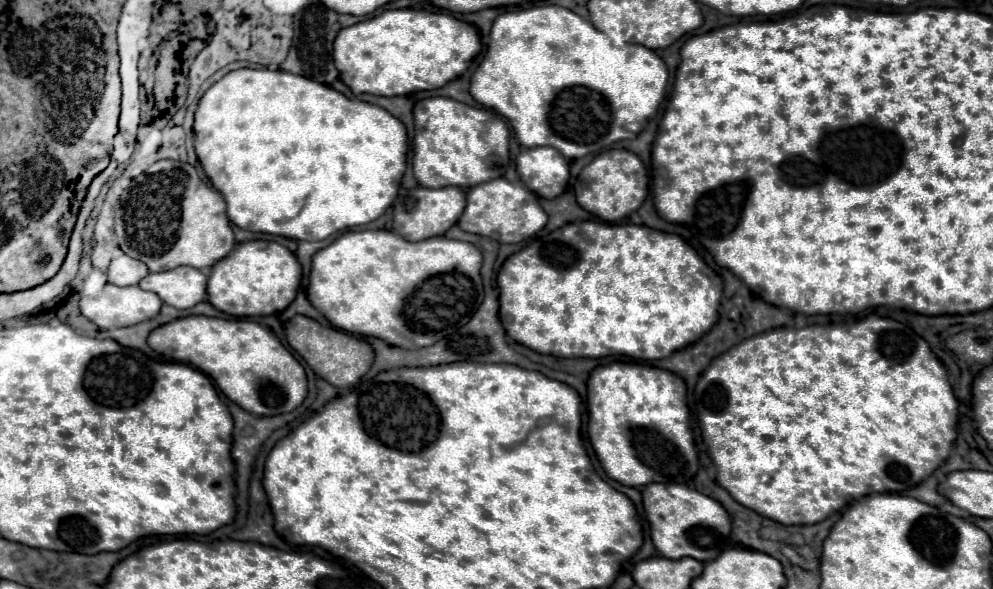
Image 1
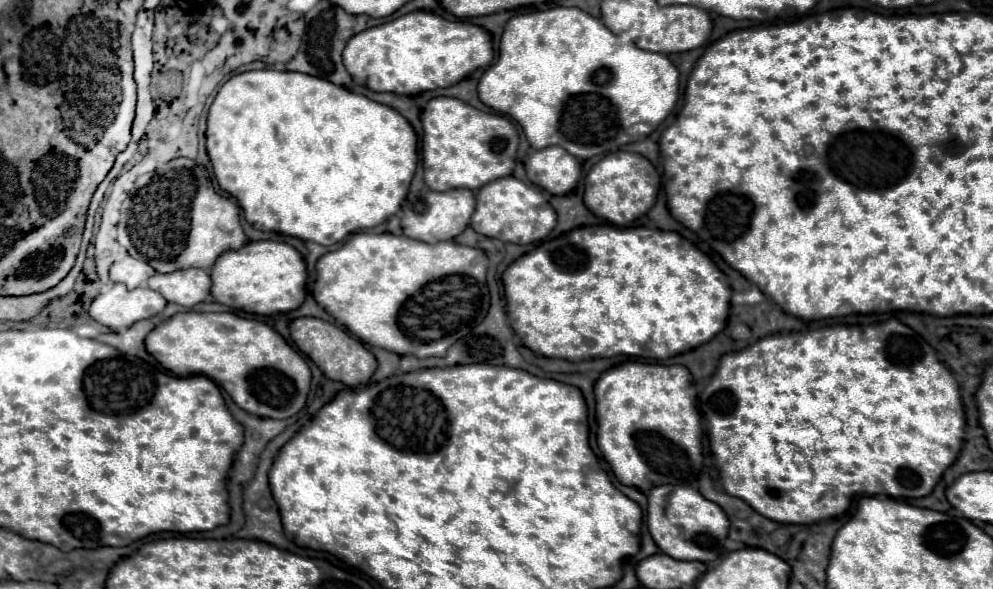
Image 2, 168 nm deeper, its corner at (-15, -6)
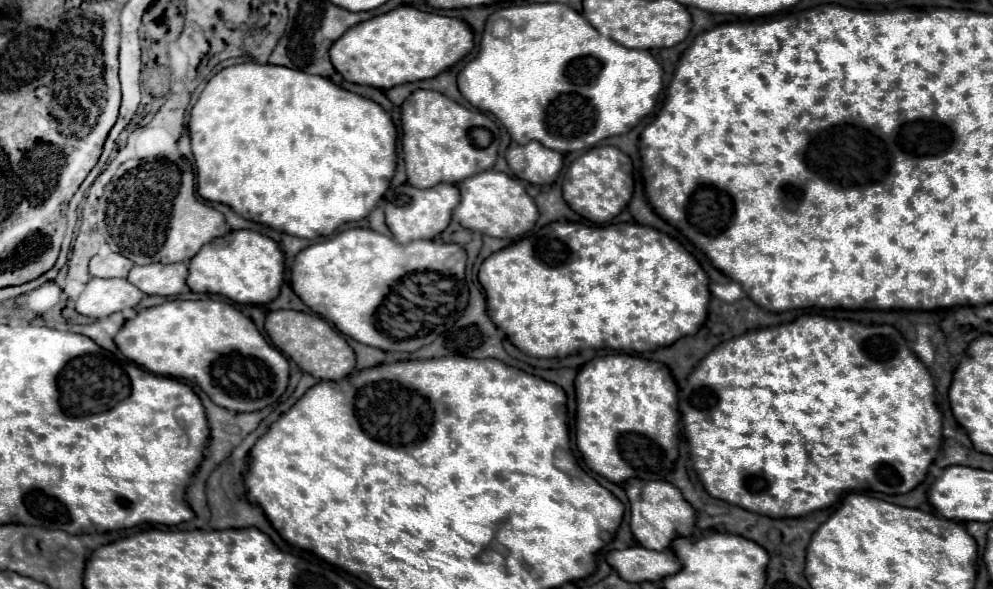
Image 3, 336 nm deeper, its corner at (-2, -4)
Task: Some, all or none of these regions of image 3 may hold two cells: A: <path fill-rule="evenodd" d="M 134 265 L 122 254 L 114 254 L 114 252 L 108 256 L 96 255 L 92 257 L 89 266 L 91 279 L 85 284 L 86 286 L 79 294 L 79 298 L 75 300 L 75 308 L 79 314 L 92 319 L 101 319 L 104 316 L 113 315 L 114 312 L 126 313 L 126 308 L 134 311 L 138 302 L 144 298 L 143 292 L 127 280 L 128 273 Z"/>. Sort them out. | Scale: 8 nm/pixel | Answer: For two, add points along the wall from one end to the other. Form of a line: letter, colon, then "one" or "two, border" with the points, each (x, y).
A: two, border (91, 277), (123, 277), (126, 279)

